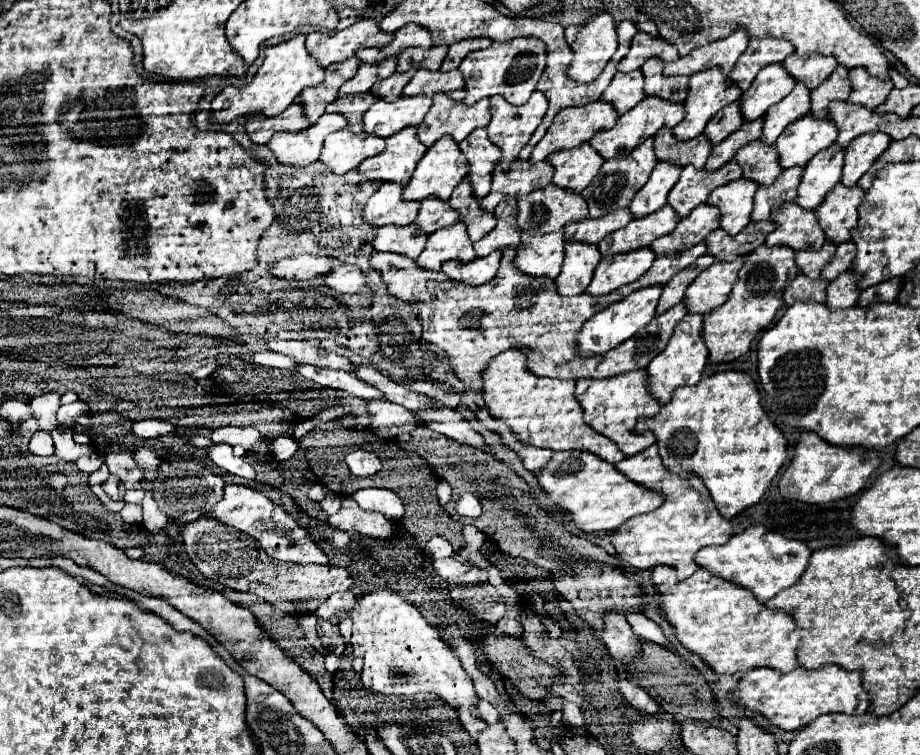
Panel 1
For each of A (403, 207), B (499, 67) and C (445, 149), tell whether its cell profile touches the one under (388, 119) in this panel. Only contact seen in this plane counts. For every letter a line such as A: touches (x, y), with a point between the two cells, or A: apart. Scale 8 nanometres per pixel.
A: apart
B: apart
C: apart

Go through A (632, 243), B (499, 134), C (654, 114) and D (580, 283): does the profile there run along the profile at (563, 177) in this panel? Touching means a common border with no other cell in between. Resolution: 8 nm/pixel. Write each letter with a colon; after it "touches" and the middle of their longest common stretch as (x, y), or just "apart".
A: apart
B: apart
C: touches (596, 150)
D: apart

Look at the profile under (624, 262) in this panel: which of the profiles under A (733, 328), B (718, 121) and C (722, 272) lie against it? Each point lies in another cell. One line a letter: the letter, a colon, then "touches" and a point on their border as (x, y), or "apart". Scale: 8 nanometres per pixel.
A: apart
B: apart
C: apart

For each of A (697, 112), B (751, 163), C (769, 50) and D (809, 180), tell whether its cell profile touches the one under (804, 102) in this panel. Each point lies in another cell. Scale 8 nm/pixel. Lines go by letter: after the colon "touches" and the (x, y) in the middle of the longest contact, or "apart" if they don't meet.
A: apart
B: touches (767, 141)
C: apart
D: apart

